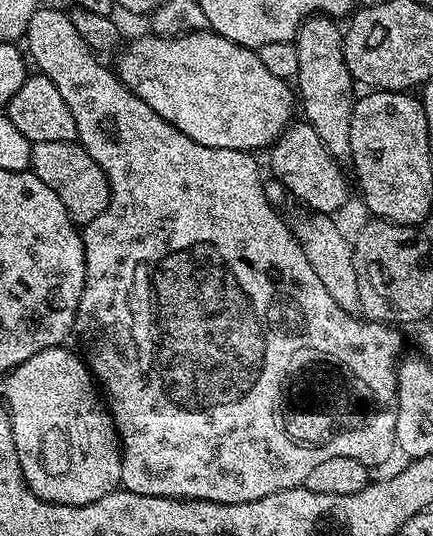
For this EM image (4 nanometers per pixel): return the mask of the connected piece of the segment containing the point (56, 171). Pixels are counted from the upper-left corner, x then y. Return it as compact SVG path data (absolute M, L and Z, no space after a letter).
M67 140L33 144L30 171L38 178L42 178L42 182L46 182L46 186L50 186L50 190L54 190L58 198L62 198L62 206L66 206L66 210L77 225L88 224L94 218L98 218L102 210L106 210L108 179L98 166L98 162L90 158L88 151L79 142Z

